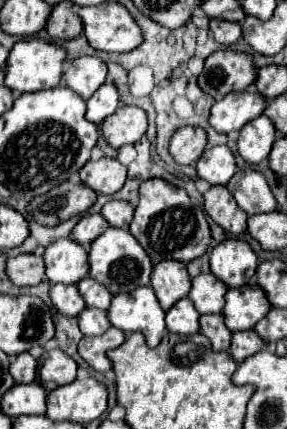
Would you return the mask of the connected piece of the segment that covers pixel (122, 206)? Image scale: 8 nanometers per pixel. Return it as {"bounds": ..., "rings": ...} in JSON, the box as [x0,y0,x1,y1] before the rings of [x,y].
{"bounds":[101,201,133,229],"rings":[[[109,201],[103,205],[101,215],[105,217],[105,221],[111,227],[119,227],[119,229],[127,229],[131,219],[133,219],[133,207],[127,201]]]}

